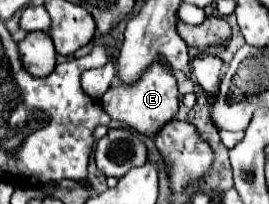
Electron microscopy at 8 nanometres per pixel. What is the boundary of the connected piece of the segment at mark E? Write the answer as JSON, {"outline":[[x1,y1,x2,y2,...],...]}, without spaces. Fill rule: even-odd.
{"outline":[[158,56,134,84,110,86,108,92,102,96,102,108,108,112,110,118,126,122,140,134,156,134,156,130,162,128,162,124,166,124,168,120,172,120,172,116,178,112,178,84,170,70,172,68,168,66,166,58]]}

